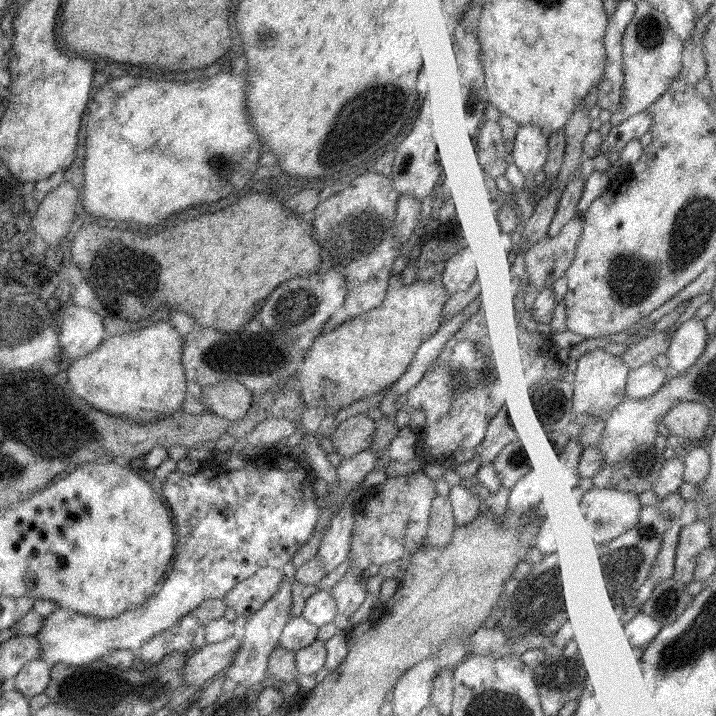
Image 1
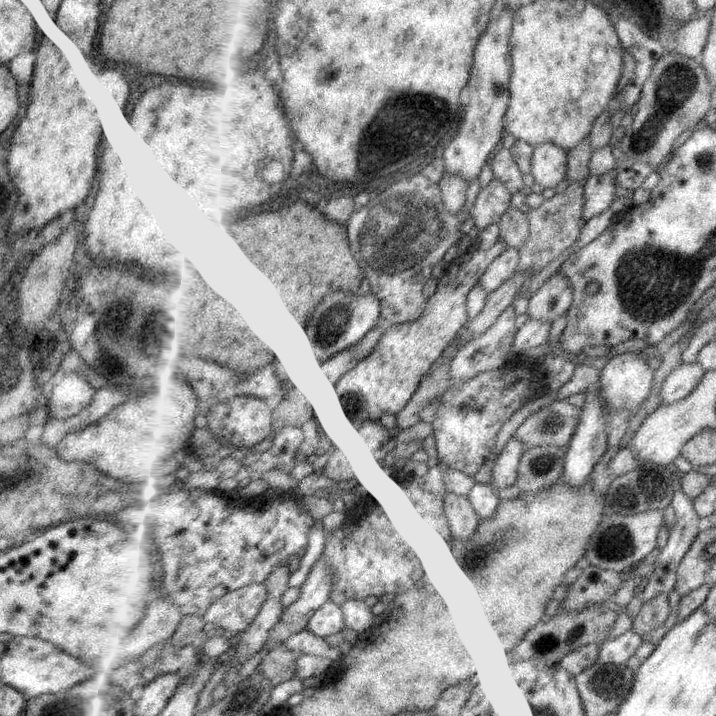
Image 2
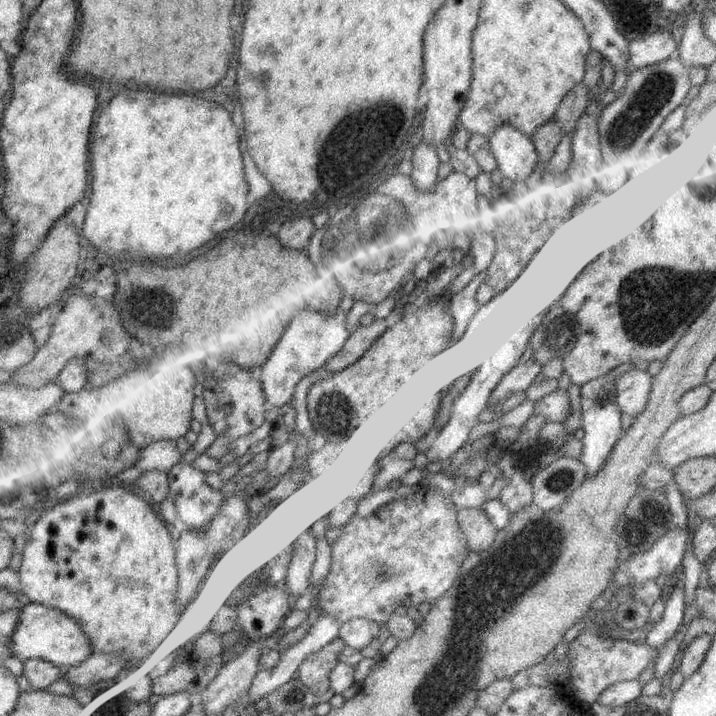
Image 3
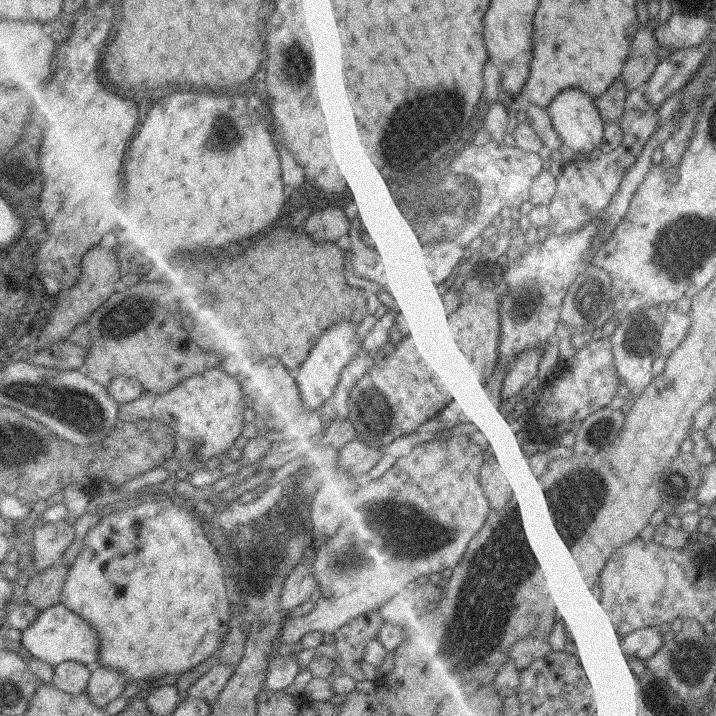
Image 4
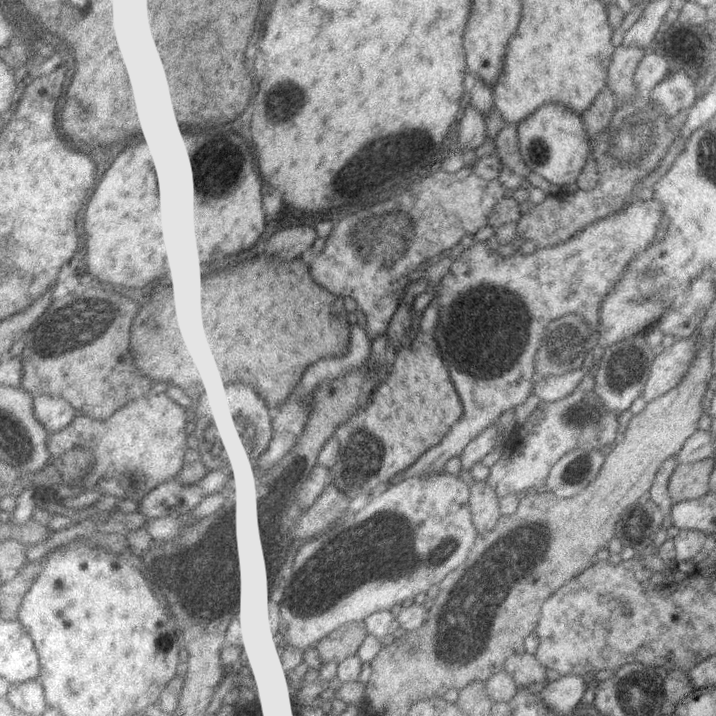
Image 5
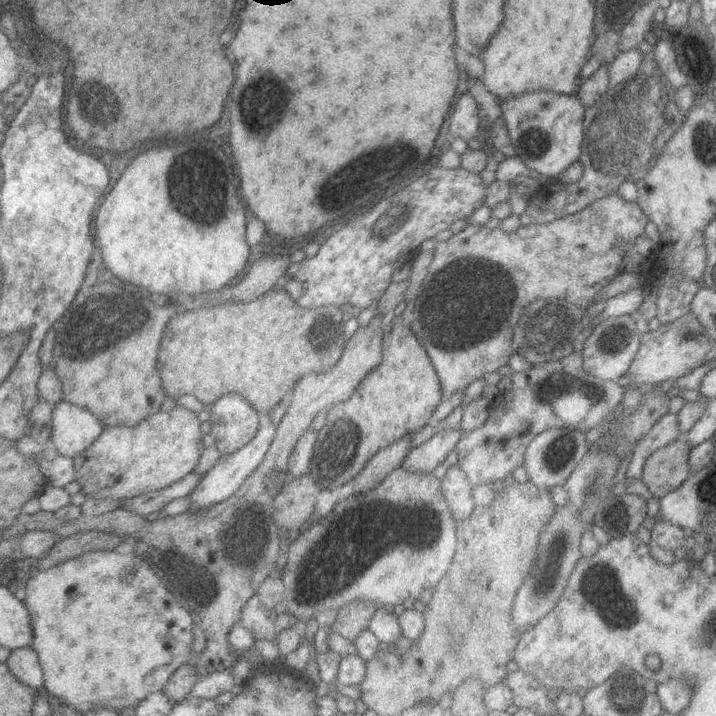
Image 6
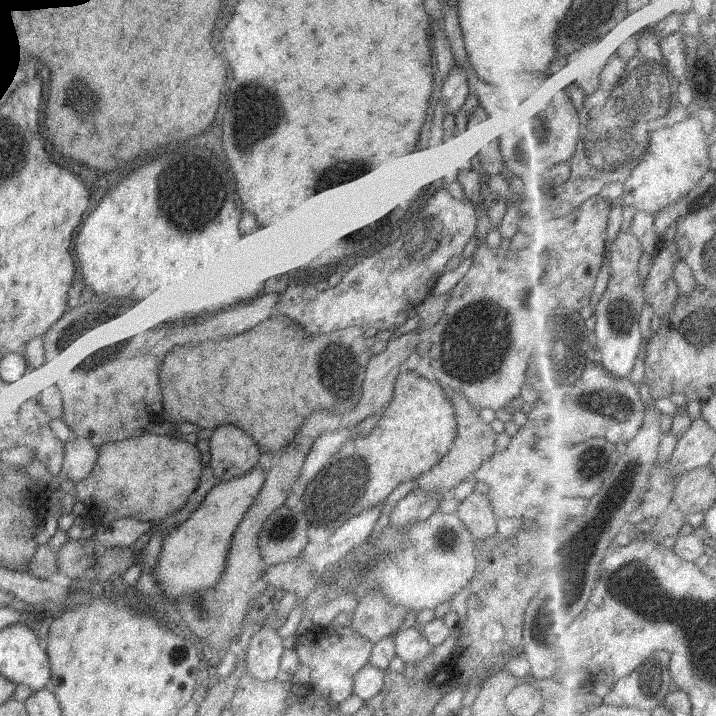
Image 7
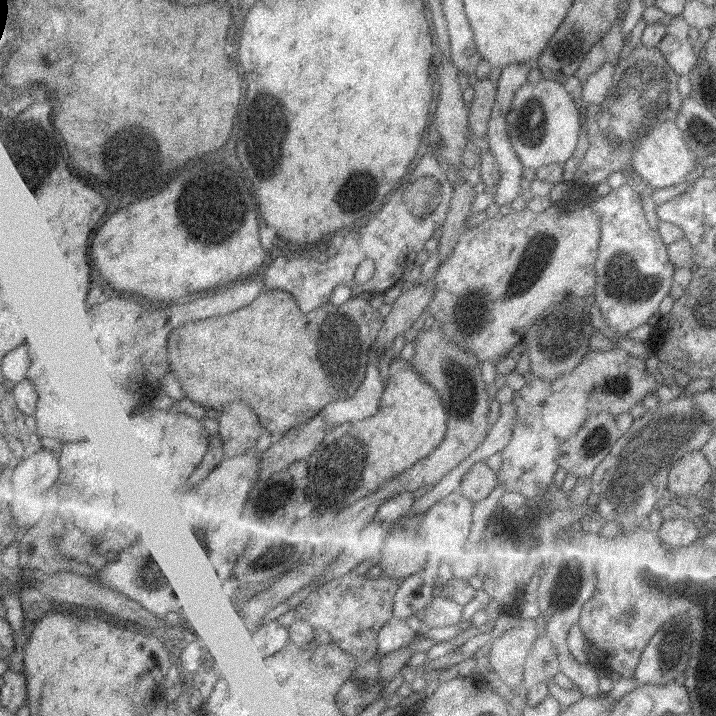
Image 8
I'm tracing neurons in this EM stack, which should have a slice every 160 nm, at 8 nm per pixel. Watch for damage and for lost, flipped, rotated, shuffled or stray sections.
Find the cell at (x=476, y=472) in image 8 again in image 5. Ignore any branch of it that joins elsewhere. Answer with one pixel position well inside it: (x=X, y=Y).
(x=484, y=504)

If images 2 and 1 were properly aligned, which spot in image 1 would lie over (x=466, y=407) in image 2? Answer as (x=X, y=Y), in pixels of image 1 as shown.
(x=452, y=397)

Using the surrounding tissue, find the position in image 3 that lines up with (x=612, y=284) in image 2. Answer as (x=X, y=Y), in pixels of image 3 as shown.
(x=616, y=316)

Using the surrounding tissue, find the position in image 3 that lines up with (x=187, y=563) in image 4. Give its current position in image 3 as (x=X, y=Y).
(x=143, y=566)

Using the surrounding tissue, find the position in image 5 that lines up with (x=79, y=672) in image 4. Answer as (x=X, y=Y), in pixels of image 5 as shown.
(x=35, y=690)

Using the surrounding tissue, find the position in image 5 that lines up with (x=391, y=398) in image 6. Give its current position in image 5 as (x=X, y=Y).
(x=419, y=422)

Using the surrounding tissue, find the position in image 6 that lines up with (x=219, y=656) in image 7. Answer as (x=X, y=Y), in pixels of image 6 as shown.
(x=215, y=626)

